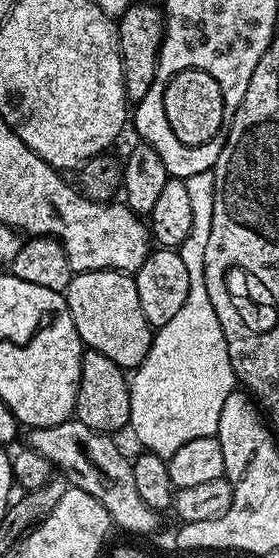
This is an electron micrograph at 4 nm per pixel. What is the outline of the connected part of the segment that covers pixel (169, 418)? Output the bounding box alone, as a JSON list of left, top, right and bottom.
[128,171,237,459]

